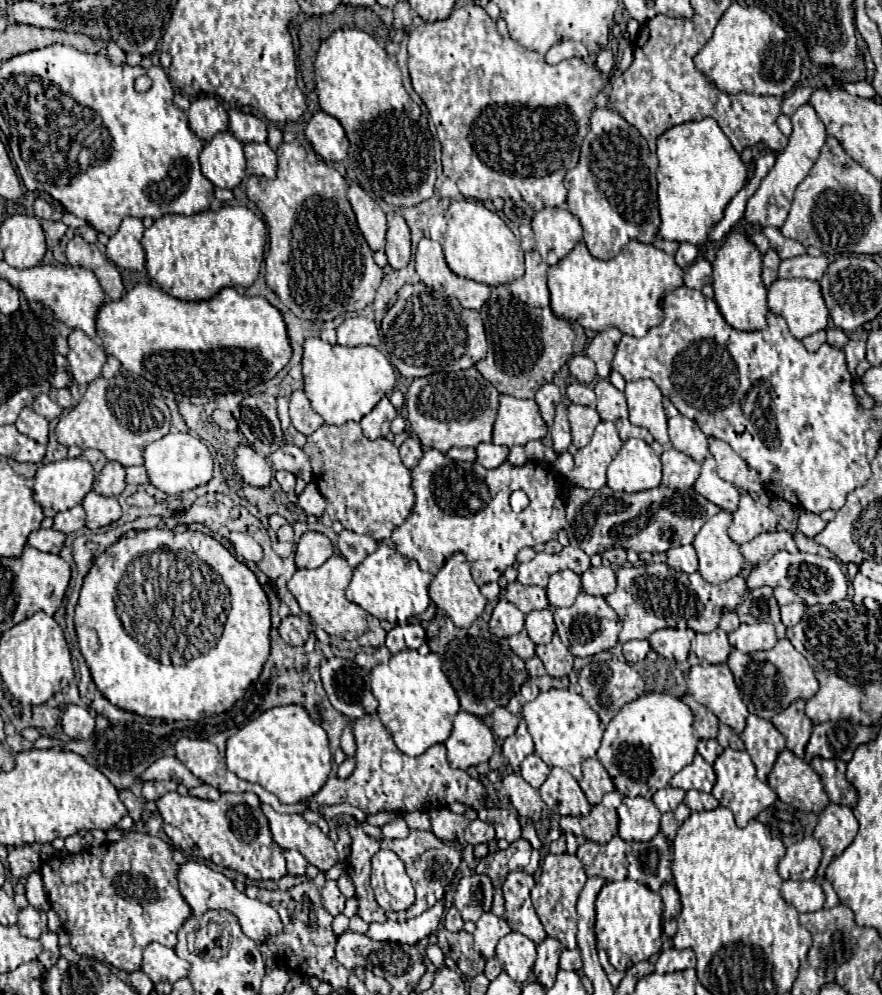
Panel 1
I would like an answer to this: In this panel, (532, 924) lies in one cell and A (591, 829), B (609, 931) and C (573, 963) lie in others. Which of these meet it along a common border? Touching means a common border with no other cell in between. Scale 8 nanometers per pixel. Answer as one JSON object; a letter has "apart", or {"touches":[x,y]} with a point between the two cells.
{"A":"apart","B":"apart","C":"apart"}

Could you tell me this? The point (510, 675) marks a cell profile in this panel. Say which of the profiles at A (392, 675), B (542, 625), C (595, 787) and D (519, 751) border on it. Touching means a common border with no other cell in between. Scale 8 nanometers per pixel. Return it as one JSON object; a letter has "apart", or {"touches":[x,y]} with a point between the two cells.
{"A":{"touches":[447,677]},"B":"apart","C":"apart","D":"apart"}

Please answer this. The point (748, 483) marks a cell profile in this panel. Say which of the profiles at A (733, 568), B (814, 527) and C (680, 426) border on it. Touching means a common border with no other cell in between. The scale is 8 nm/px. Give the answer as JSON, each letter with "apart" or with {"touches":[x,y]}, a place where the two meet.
{"A":"apart","B":"apart","C":{"touches":[708,445]}}

